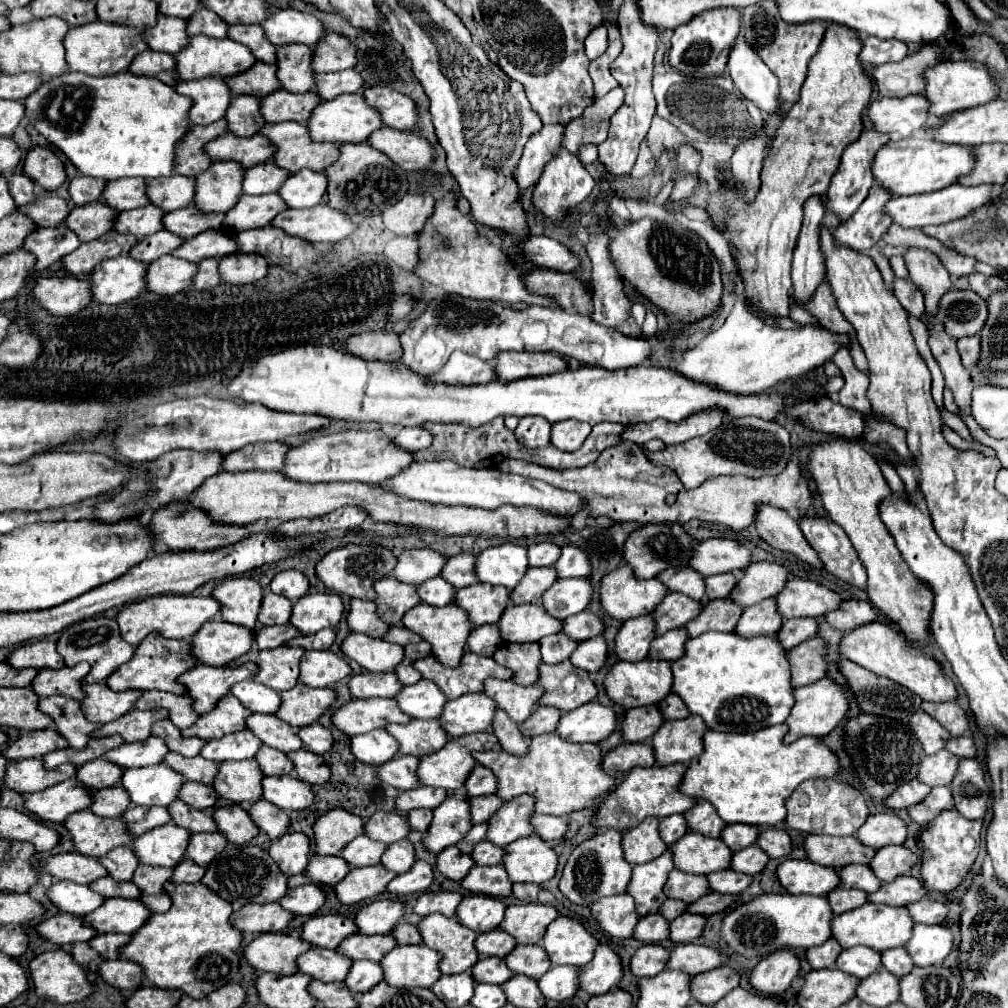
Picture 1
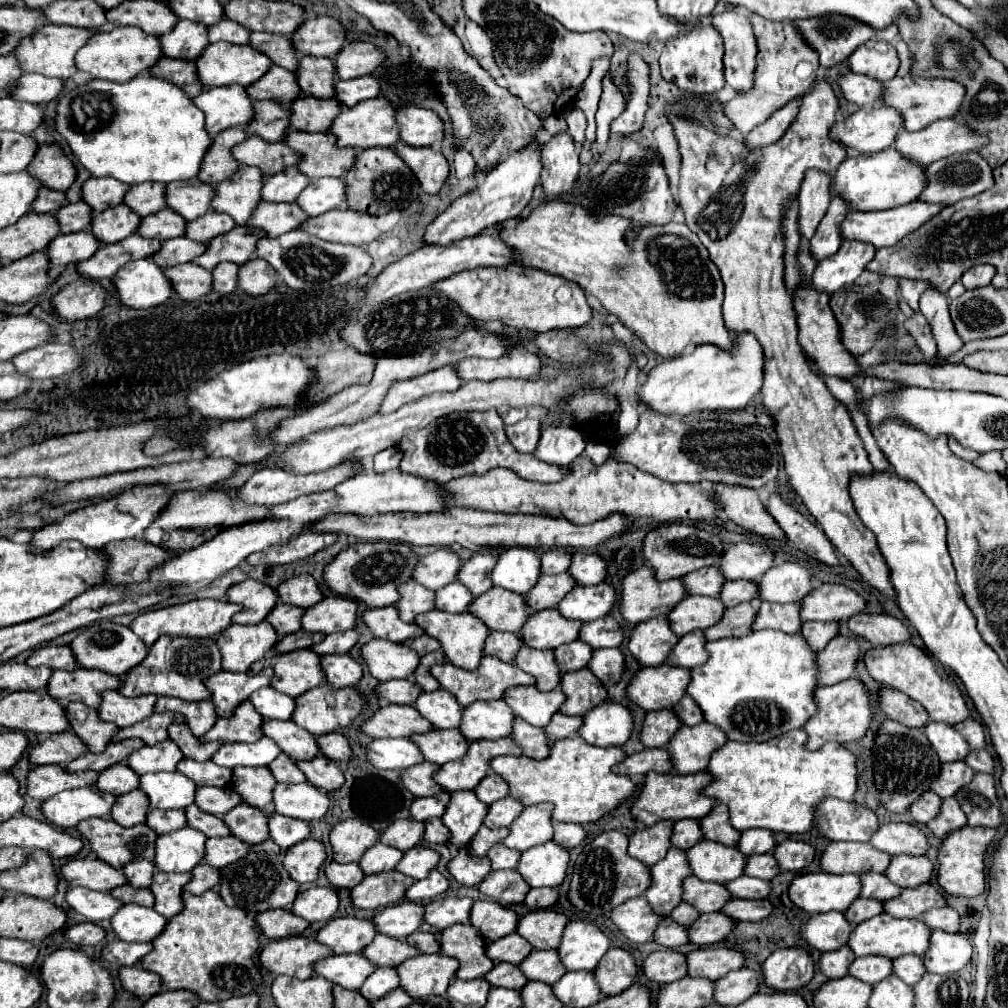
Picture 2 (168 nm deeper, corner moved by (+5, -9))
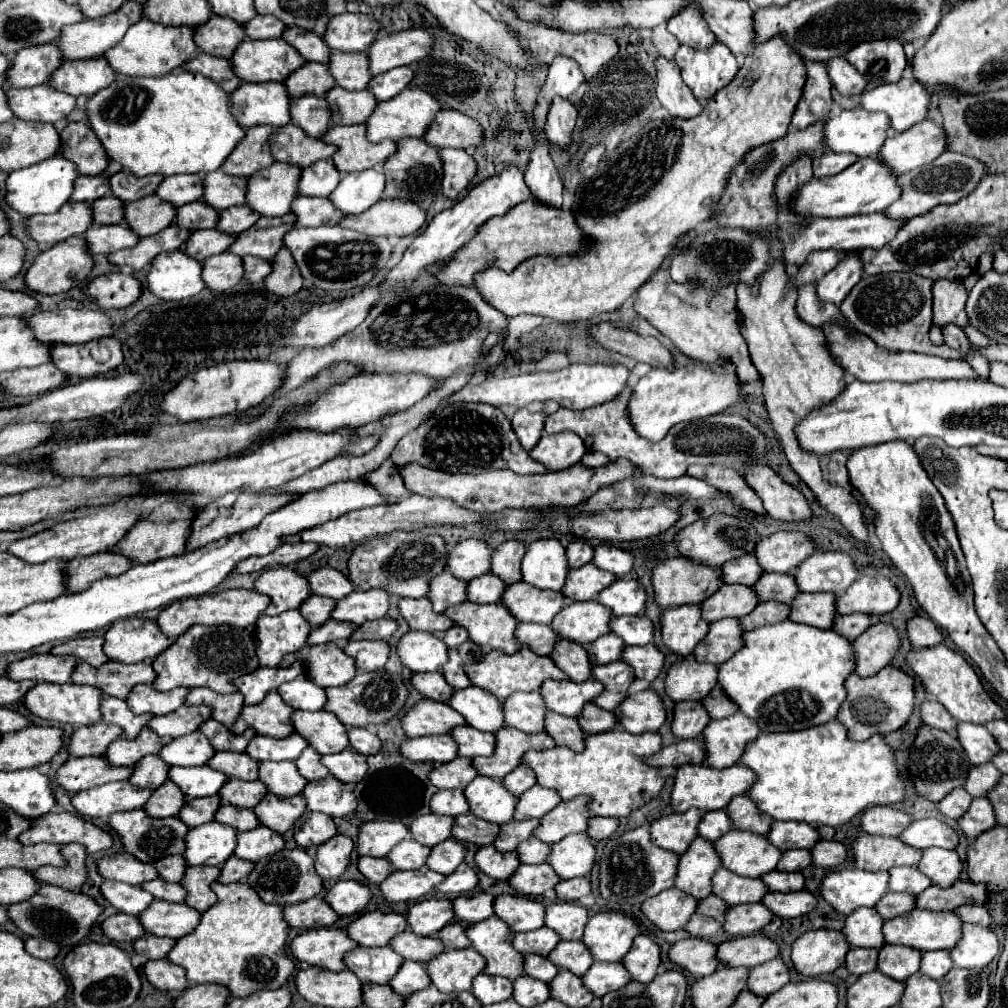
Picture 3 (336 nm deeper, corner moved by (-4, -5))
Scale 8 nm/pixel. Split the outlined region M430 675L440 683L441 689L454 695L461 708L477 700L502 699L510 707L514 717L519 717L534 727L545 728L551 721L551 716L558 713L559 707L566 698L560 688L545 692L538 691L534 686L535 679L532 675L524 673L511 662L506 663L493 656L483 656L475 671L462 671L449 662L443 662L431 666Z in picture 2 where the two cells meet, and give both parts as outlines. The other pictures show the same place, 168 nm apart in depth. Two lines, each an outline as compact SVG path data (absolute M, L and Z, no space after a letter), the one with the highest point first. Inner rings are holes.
M483 656L479 667L475 671L462 671L458 667L453 667L449 662L443 662L431 666L430 675L440 683L440 688L454 695L461 708L477 700L499 700L503 698L503 692L515 686L534 685L535 679L532 675L524 673L511 662L506 663L493 656Z
M534 685L515 686L503 692L502 701L510 707L513 716L523 719L534 727L545 728L551 716L558 713L565 696L560 688L538 691Z

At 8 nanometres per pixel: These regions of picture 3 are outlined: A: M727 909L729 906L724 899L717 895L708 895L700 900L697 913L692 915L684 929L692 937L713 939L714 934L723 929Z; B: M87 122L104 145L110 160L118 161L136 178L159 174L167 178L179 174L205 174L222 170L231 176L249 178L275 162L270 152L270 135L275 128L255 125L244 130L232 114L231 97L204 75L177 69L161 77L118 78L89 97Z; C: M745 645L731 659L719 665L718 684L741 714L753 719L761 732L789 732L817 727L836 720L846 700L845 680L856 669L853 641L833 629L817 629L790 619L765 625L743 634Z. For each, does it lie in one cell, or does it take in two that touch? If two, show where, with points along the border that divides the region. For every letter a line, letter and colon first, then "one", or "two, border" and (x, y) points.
A: two, border (697, 912), (710, 916), (722, 922)
B: two, border (246, 130), (242, 140), (223, 161), (220, 166), (221, 169)
C: one

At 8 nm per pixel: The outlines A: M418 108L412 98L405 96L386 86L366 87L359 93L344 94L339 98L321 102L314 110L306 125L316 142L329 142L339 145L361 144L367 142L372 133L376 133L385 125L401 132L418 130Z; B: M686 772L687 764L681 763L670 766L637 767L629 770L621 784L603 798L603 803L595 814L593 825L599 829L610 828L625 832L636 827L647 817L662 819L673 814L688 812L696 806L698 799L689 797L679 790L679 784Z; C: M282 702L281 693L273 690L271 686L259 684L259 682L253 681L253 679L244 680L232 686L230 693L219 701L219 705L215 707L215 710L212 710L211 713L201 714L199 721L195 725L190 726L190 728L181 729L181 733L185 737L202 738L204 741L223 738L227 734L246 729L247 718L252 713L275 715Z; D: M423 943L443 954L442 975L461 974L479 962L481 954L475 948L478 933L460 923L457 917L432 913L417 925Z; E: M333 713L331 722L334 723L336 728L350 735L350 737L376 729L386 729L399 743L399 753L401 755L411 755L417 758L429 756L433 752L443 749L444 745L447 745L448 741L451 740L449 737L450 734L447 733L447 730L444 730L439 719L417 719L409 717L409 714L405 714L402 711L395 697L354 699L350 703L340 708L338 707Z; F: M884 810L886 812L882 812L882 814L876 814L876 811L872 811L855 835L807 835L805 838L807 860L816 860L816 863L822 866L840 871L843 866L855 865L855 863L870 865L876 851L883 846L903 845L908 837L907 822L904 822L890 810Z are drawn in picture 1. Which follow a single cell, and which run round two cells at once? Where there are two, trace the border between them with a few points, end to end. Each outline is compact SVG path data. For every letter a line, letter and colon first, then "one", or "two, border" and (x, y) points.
A: two, border (360, 93), (379, 112), (384, 125)
B: one
C: two, border (230, 693), (242, 703), (253, 712)
D: one
E: two, border (413, 719), (405, 723), (392, 722), (387, 724), (385, 728)
F: two, border (855, 836), (866, 844), (876, 850)

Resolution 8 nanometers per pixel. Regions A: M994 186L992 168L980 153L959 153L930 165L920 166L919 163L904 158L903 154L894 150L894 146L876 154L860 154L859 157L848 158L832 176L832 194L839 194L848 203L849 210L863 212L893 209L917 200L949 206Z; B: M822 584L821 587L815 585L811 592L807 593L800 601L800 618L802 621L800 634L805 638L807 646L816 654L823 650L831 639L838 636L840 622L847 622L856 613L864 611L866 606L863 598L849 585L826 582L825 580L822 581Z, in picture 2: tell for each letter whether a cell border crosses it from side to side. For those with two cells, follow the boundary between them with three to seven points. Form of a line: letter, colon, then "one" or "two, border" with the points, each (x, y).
A: two, border (926, 166), (926, 184), (918, 199)
B: two, border (802, 622), (810, 620), (834, 620), (839, 622)

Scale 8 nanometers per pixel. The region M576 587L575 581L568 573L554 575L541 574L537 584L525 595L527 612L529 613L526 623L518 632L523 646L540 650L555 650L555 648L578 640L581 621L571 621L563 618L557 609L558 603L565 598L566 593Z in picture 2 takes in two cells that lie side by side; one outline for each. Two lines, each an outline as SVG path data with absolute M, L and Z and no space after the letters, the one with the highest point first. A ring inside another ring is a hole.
M568 573L541 574L537 584L525 595L527 612L536 613L542 609L557 608L566 593L576 587Z
M557 608L529 613L518 632L523 646L540 650L555 648L578 640L581 621L563 618Z

